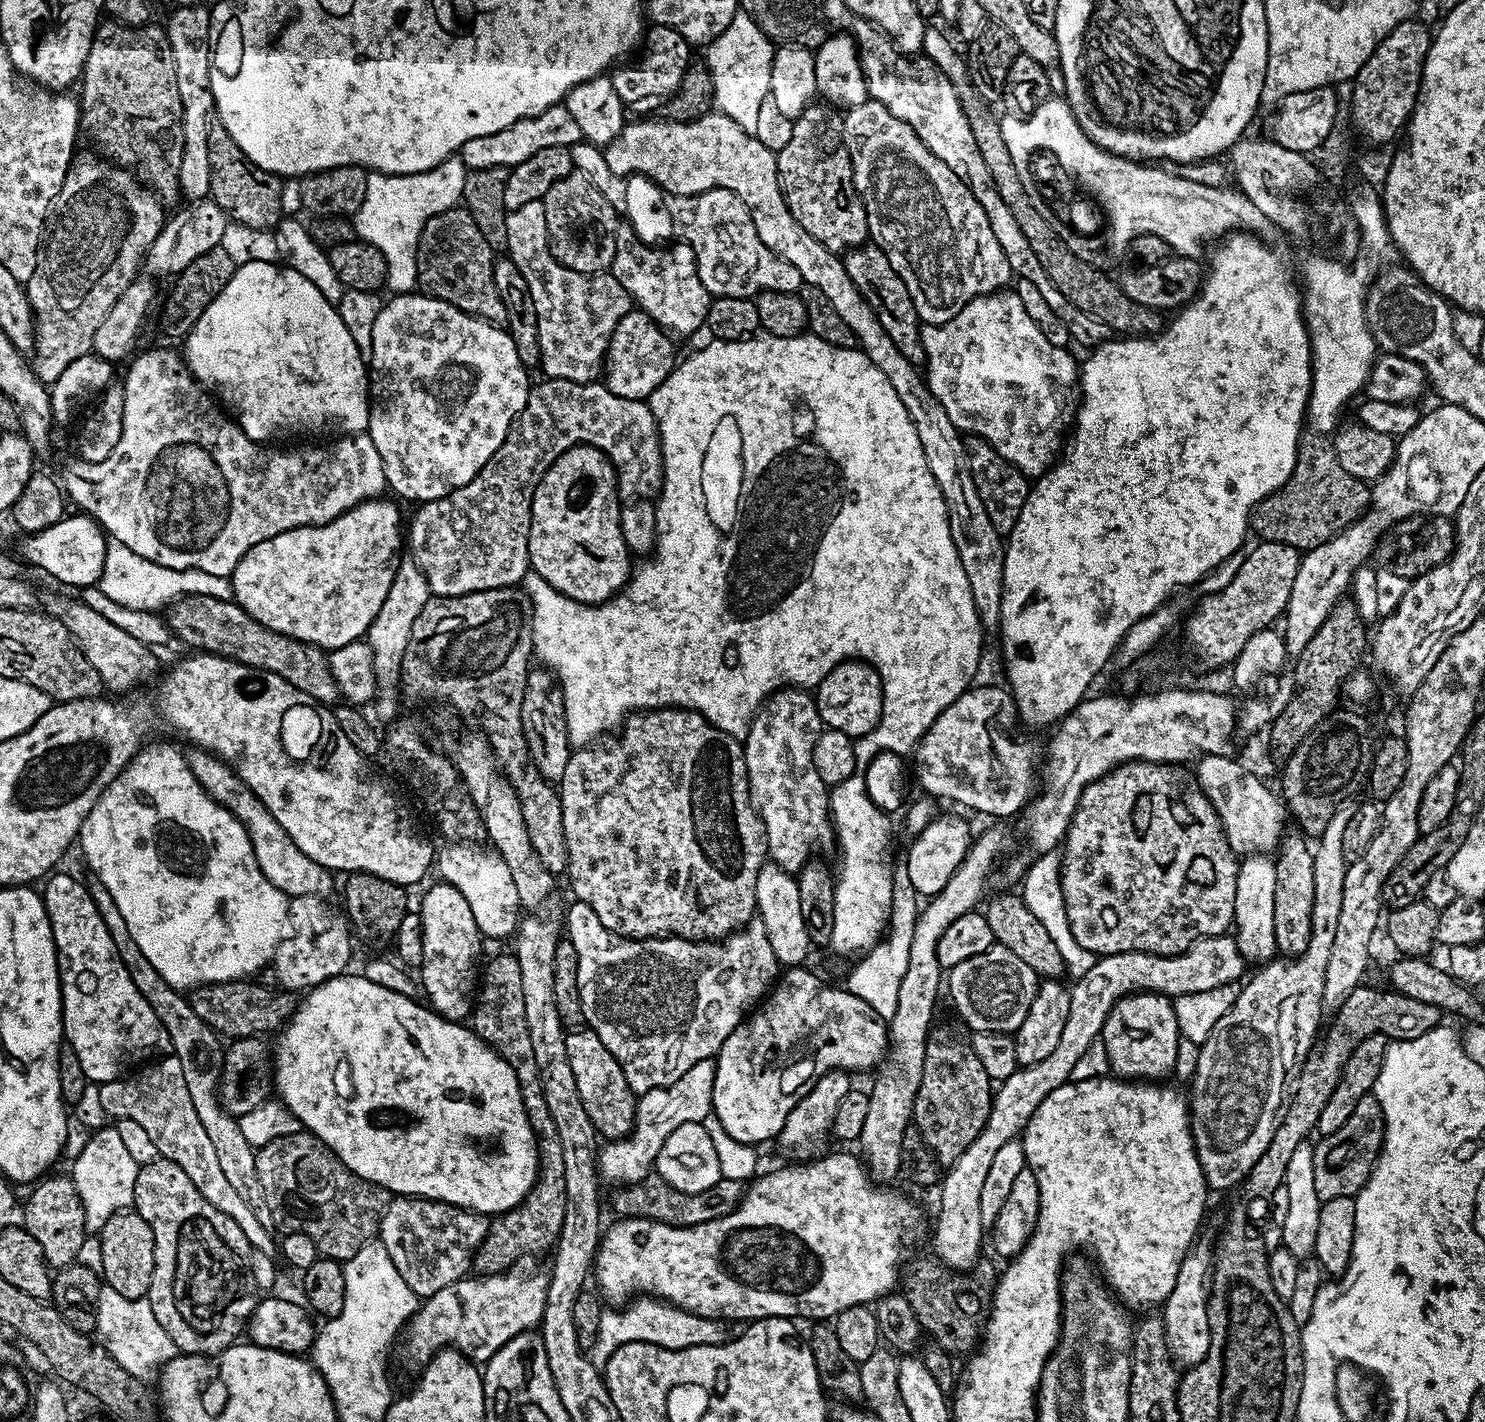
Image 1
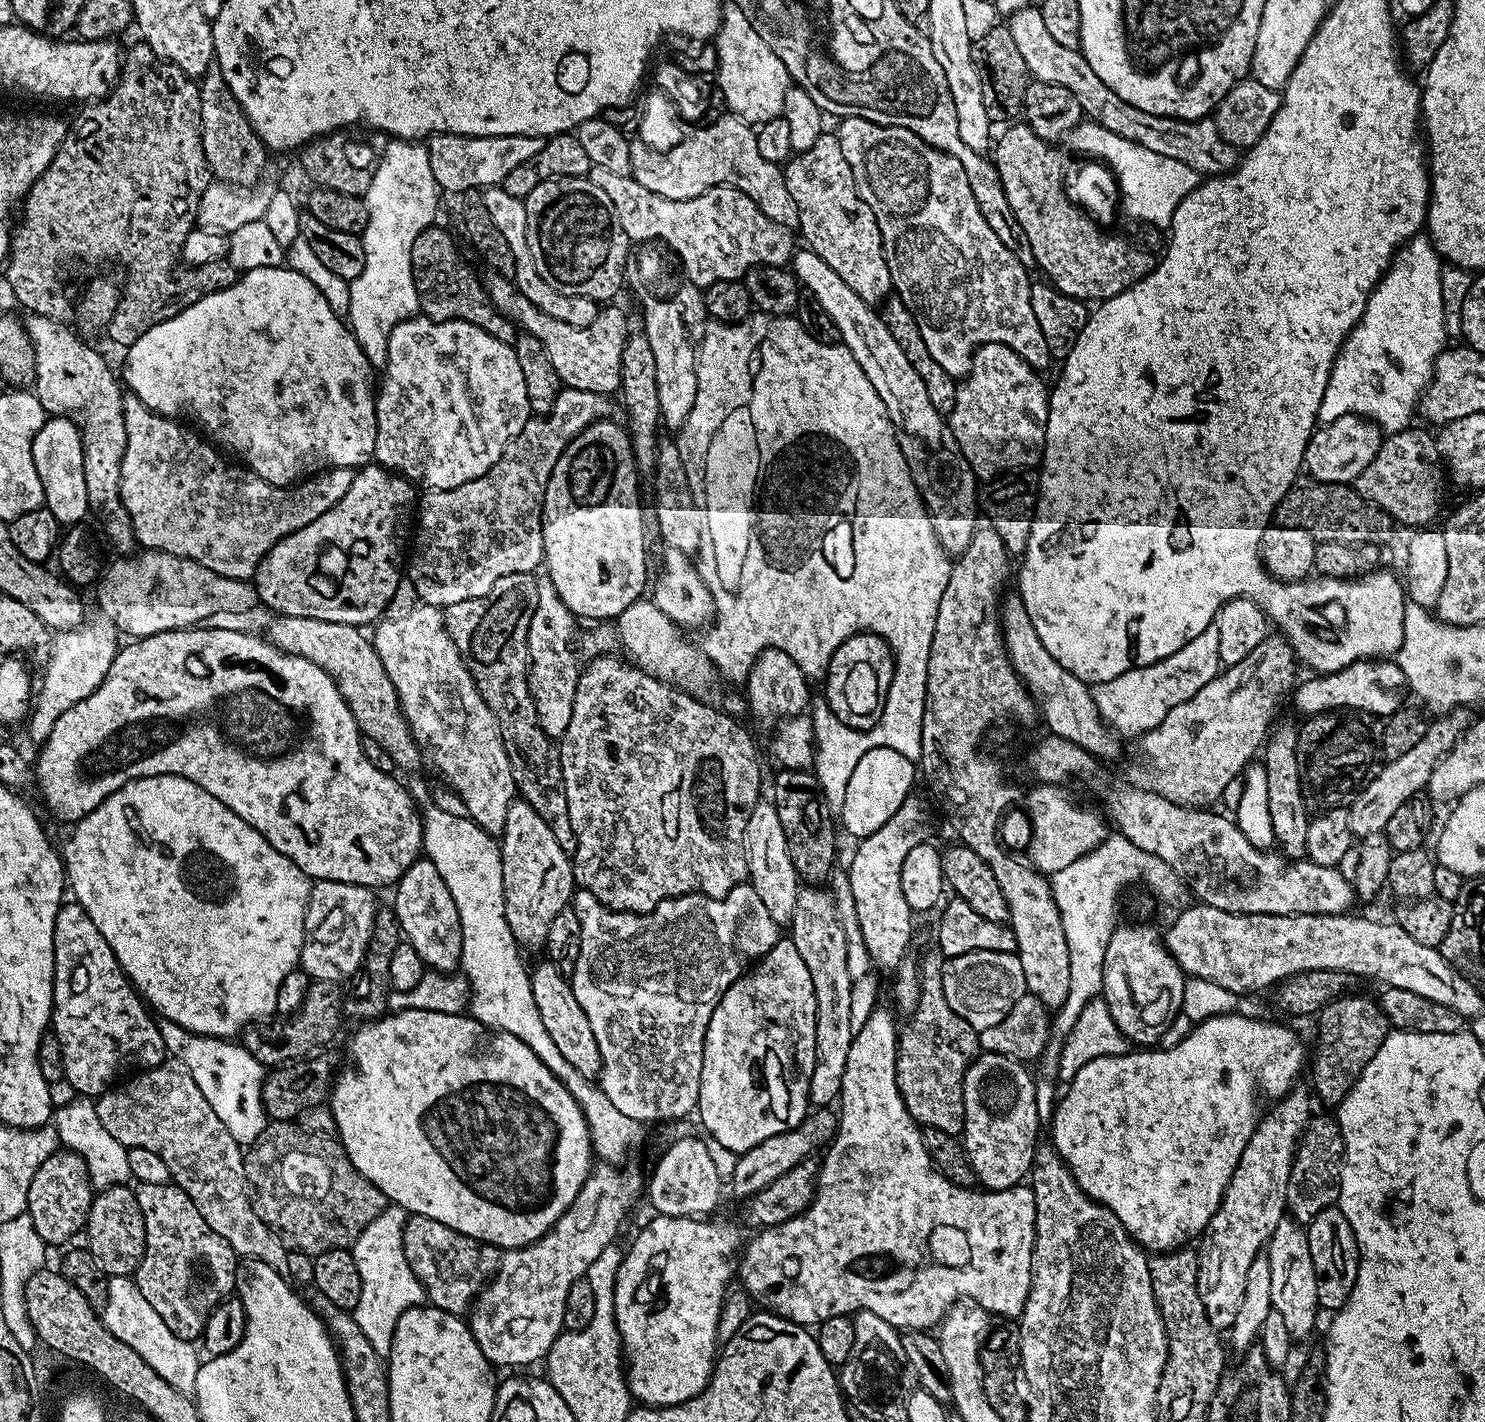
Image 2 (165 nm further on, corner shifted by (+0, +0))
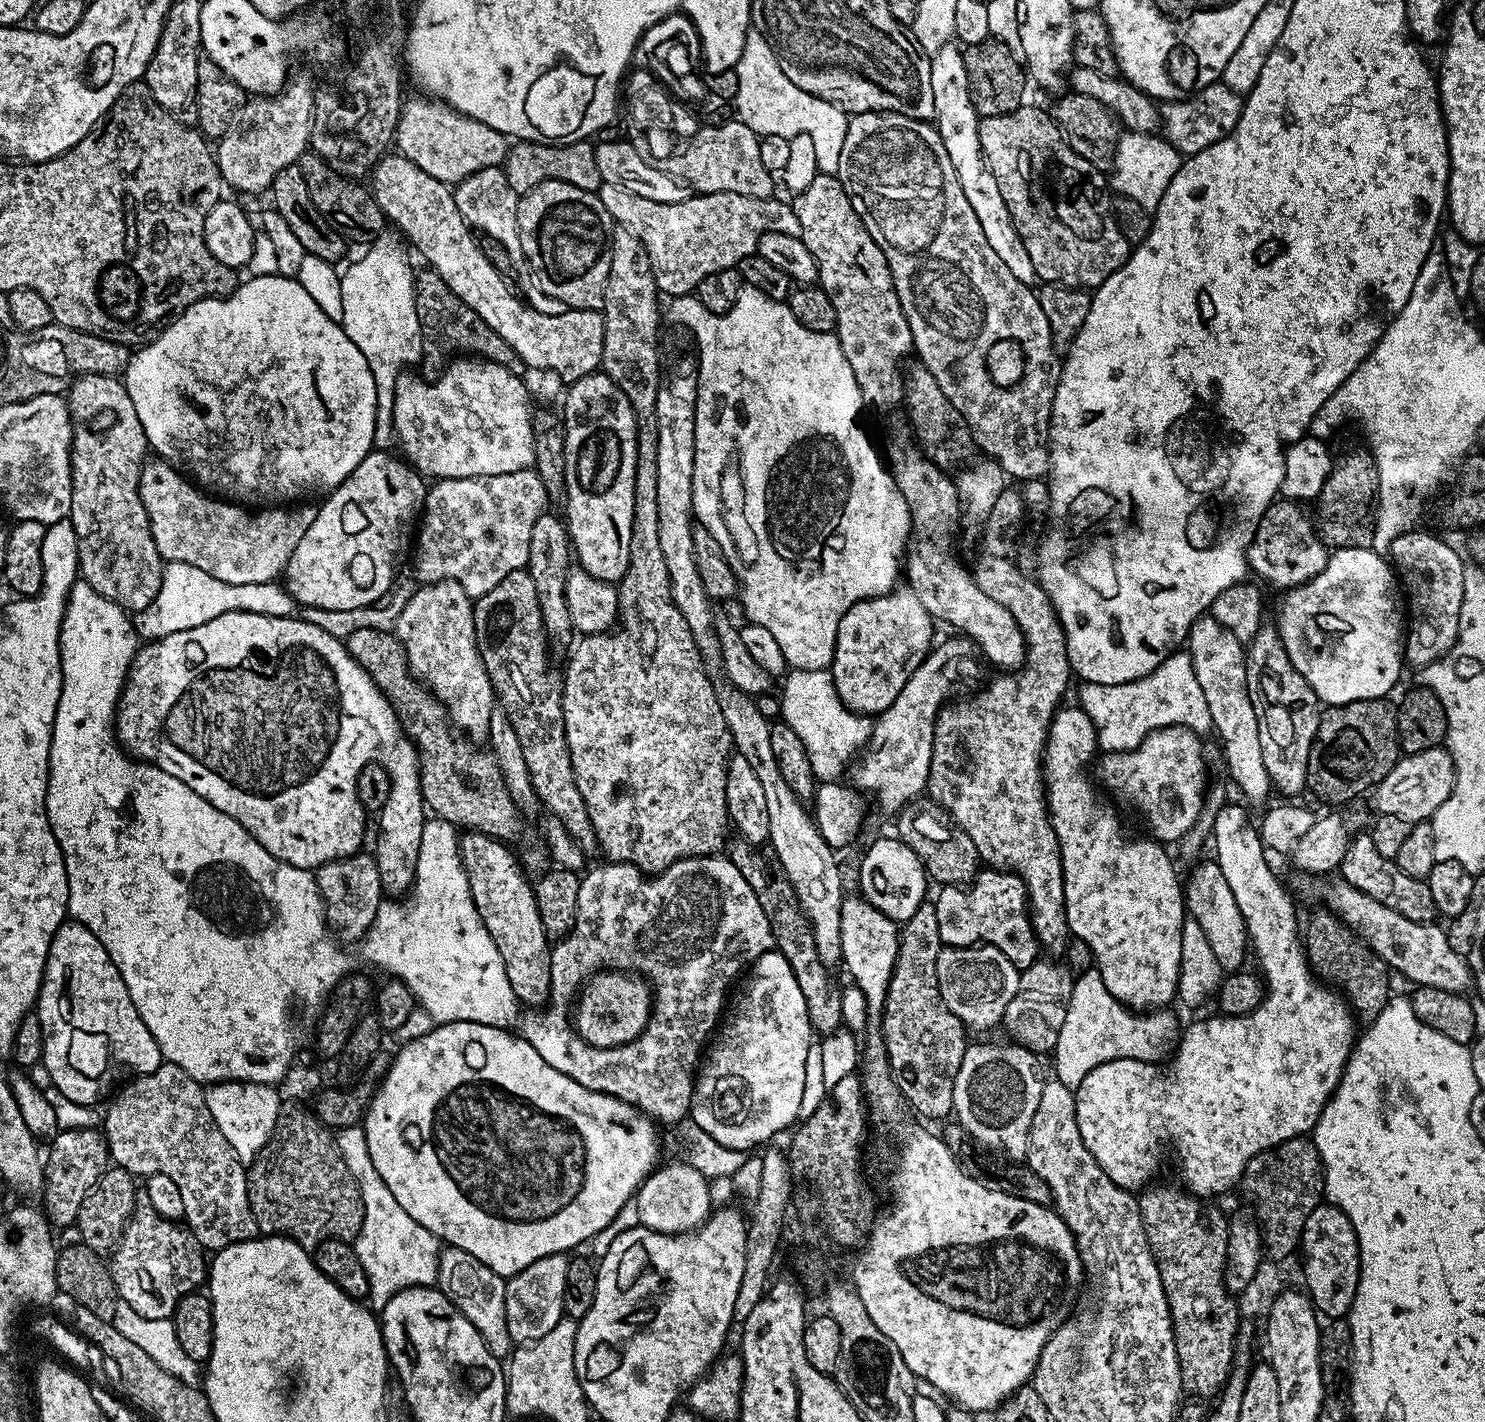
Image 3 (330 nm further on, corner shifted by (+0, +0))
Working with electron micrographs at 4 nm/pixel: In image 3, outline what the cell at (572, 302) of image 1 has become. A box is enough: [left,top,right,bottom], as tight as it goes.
[454,167,566,314]

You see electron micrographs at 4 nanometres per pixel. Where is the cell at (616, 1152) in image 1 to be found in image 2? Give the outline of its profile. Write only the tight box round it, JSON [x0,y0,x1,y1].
[470,1163,642,1370]

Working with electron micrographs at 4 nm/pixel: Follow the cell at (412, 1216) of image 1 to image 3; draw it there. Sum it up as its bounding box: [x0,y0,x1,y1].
[436,1246,514,1362]

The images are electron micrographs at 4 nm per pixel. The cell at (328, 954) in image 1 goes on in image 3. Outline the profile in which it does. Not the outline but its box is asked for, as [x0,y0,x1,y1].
[314,850,382,942]

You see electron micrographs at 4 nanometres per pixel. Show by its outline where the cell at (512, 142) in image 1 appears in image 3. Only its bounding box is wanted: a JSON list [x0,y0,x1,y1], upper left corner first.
[394,94,510,186]

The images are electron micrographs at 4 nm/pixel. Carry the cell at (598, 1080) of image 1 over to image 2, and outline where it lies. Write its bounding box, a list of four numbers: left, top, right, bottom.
[530,960,600,1081]

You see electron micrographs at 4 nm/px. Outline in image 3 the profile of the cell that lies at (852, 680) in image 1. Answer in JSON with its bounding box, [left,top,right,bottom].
[830,586,934,714]

